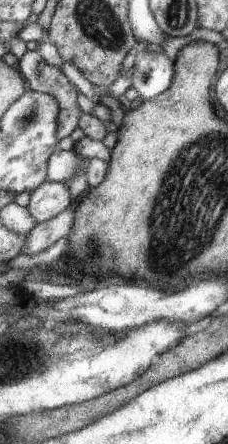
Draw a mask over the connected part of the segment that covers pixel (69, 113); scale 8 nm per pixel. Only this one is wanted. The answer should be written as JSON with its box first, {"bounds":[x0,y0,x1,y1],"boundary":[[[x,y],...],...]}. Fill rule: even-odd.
{"bounds":[16,50,79,139],"boundary":[[[27,50],[16,64],[29,81],[29,87],[36,92],[43,92],[58,99],[60,110],[55,139],[69,136],[78,127],[79,109],[77,109],[77,87],[63,74],[61,68],[50,66],[39,50]]]}

